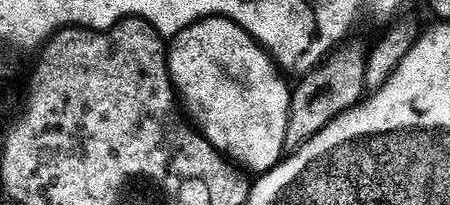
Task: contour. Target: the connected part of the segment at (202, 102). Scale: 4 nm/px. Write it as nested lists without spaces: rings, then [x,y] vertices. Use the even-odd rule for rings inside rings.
[[[227,17],[202,19],[192,24],[175,36],[168,47],[168,72],[172,74],[172,85],[182,100],[183,110],[190,116],[191,122],[199,128],[204,138],[213,143],[231,162],[249,172],[256,171],[255,173],[270,171],[285,158],[284,142],[292,108],[292,103],[286,103],[285,117],[284,105],[264,105],[264,89],[260,87],[254,87],[258,103],[252,105],[252,83],[258,83],[254,79],[254,71],[258,65],[256,61],[264,63],[262,57],[267,55],[268,52],[239,23],[234,23]]]

